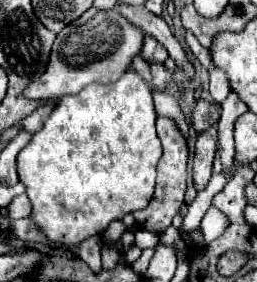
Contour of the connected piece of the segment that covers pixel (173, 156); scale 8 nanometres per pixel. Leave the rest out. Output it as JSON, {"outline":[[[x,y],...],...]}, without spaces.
{"outline":[[[157,117],[157,135],[163,145],[163,155],[157,163],[157,187],[151,203],[143,211],[133,211],[133,217],[141,229],[153,231],[153,233],[163,233],[169,225],[175,213],[179,213],[179,207],[183,205],[183,193],[185,193],[185,179],[187,179],[187,159],[189,159],[189,147],[179,133],[177,125],[169,117]]]}

